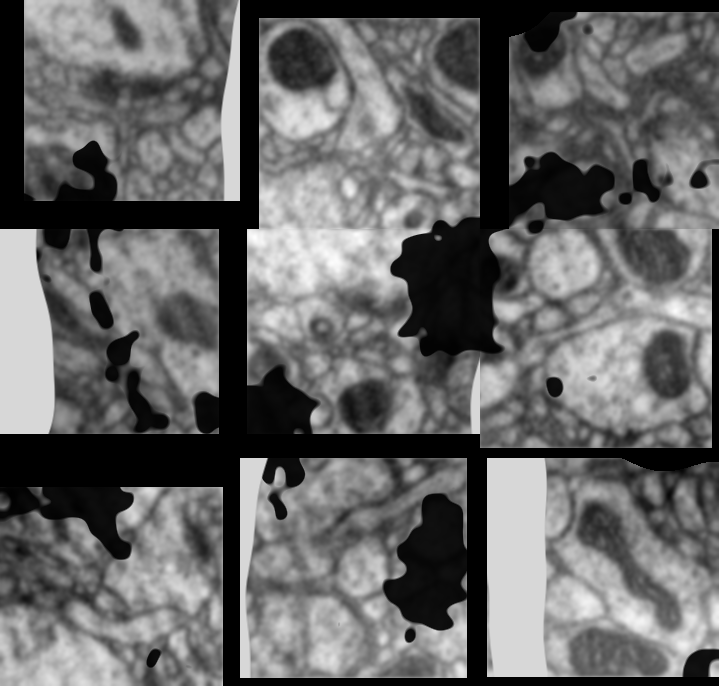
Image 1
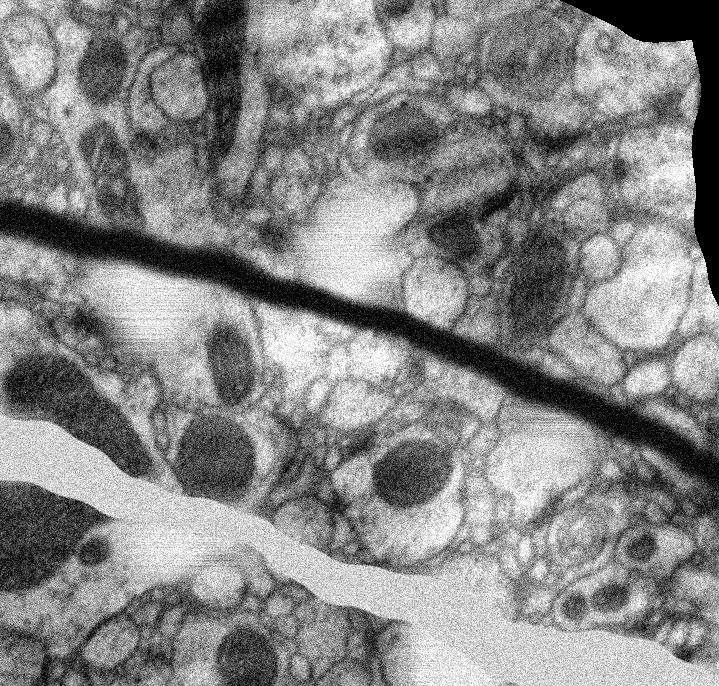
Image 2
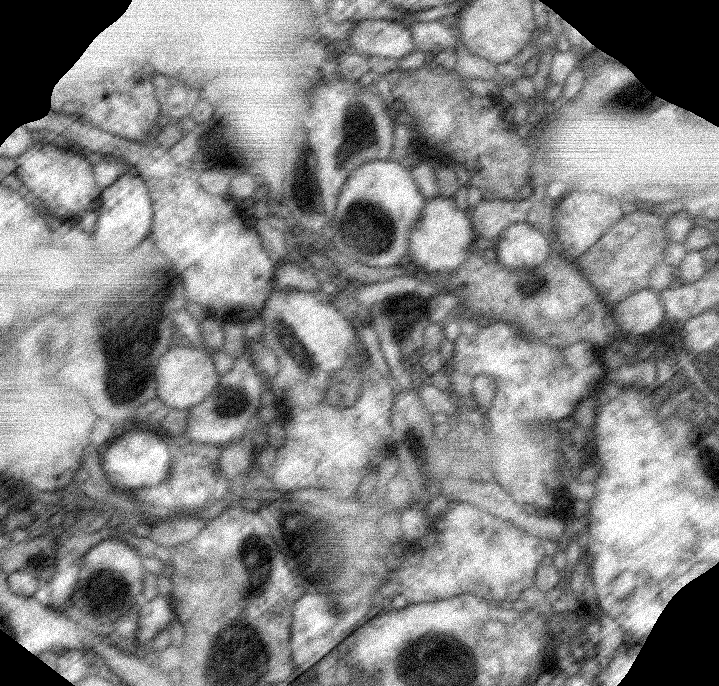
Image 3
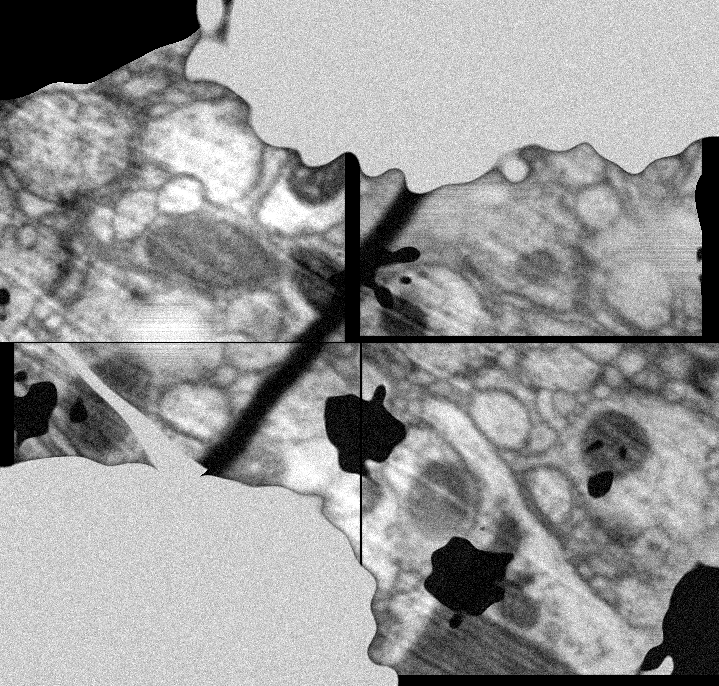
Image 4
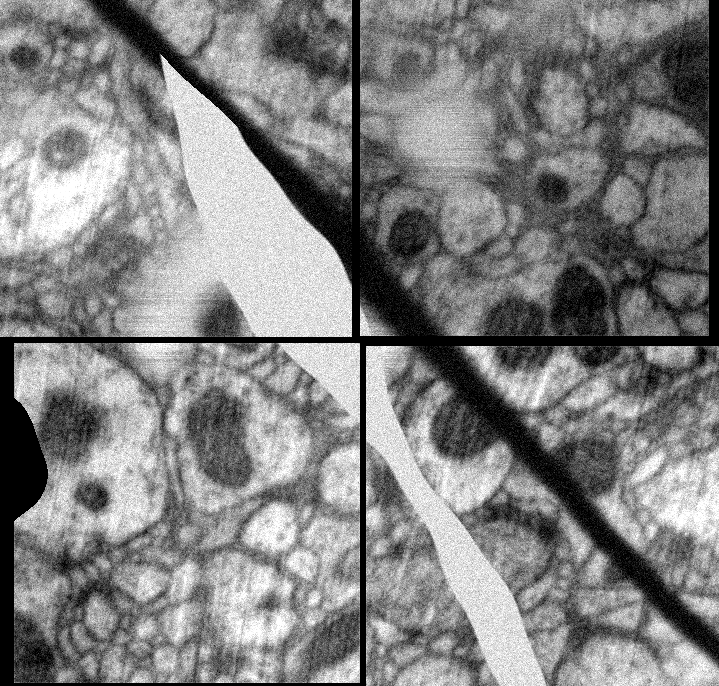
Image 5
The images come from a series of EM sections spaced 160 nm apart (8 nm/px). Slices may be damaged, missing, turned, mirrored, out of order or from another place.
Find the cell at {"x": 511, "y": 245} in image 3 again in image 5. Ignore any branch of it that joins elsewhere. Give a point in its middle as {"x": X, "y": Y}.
{"x": 274, "y": 531}

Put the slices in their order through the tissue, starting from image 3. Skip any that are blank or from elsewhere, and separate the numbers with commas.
3, 1, 5, 2, 4

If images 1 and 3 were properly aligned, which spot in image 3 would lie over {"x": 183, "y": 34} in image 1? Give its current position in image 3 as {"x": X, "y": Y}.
{"x": 616, "y": 397}

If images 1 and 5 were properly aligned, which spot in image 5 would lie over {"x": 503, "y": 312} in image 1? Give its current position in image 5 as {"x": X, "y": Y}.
{"x": 415, "y": 266}

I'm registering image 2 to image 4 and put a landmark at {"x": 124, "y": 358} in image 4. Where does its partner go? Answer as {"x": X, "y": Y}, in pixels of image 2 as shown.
{"x": 442, "y": 162}

